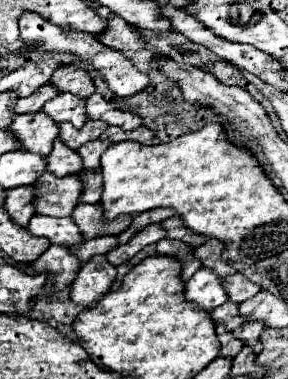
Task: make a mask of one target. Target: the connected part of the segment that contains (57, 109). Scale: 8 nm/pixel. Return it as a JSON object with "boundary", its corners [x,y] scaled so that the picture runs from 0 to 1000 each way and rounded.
{"boundary":[[[198,248],[149,280],[149,290],[191,322],[247,322],[260,338],[281,338],[302,322],[295,259],[274,259],[260,248]]]}

